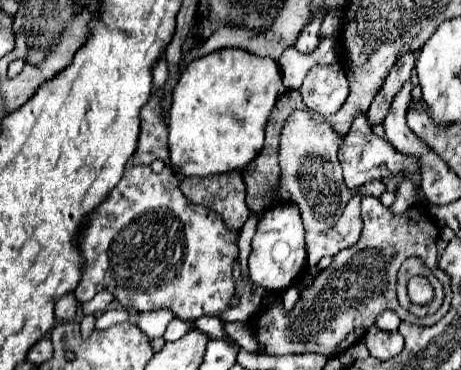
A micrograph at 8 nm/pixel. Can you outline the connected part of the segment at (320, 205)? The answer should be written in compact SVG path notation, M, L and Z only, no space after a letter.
M286 128L284 140L280 140L280 192L278 202L294 202L300 206L304 228L306 228L306 260L308 266L314 268L324 256L334 256L344 248L350 248L358 242L362 232L360 218L360 200L362 196L380 196L386 192L386 184L382 180L368 182L358 188L350 198L350 192L342 184L342 172L338 162L338 146L342 144L342 136L334 132L334 128Z

